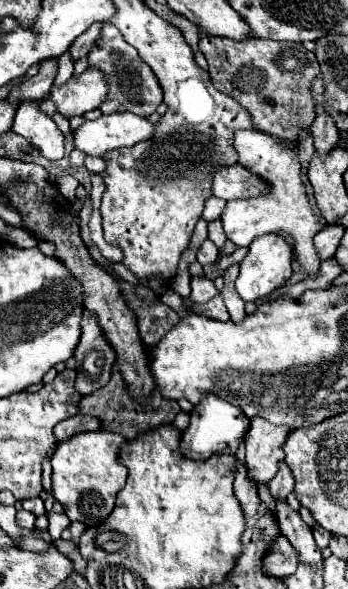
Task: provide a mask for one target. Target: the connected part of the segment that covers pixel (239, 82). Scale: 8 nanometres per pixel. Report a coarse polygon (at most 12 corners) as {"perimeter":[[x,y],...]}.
{"perimeter":[[202,37],[214,87],[292,143],[316,119],[302,43]]}

